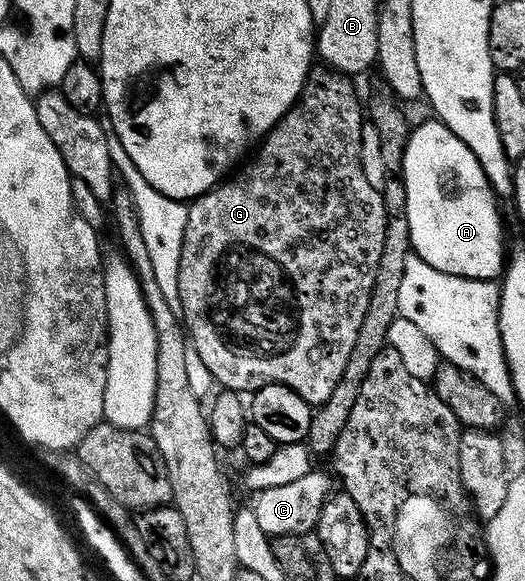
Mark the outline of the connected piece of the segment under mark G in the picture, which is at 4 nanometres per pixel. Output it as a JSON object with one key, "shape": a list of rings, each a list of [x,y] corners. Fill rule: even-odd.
{"shape":[[[314,71],[307,76],[306,84],[302,86],[302,93],[295,105],[266,134],[257,146],[258,158],[255,161],[247,160],[246,170],[235,181],[219,183],[189,202],[179,263],[179,297],[182,304],[180,317],[184,322],[189,344],[196,347],[200,359],[204,359],[204,367],[208,367],[215,382],[223,390],[239,395],[250,395],[255,389],[263,389],[269,385],[283,385],[296,391],[296,395],[300,395],[300,399],[304,399],[312,407],[326,403],[340,383],[345,367],[352,358],[357,333],[364,323],[369,299],[372,298],[373,284],[376,283],[377,267],[380,266],[380,255],[384,248],[386,219],[381,192],[372,187],[372,183],[368,183],[364,167],[360,163],[364,105],[358,102],[354,85],[350,82],[353,80],[349,76],[333,71],[322,72],[326,73]]]}

